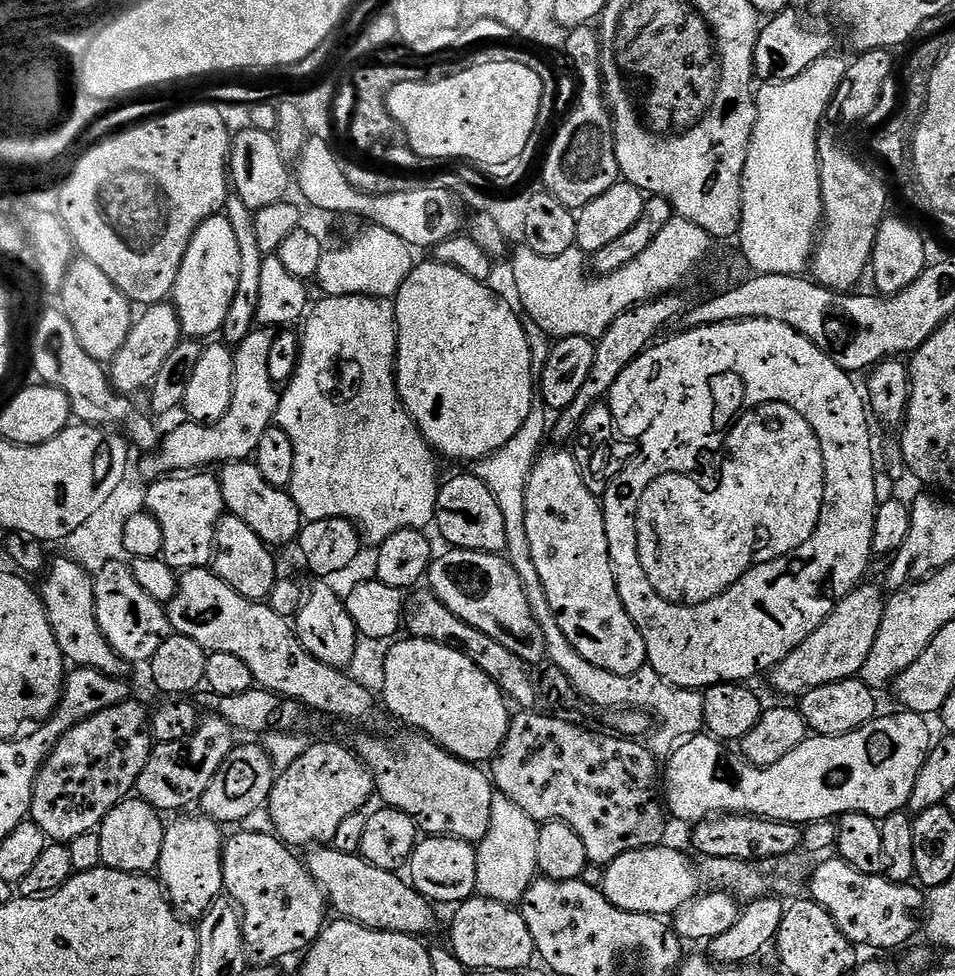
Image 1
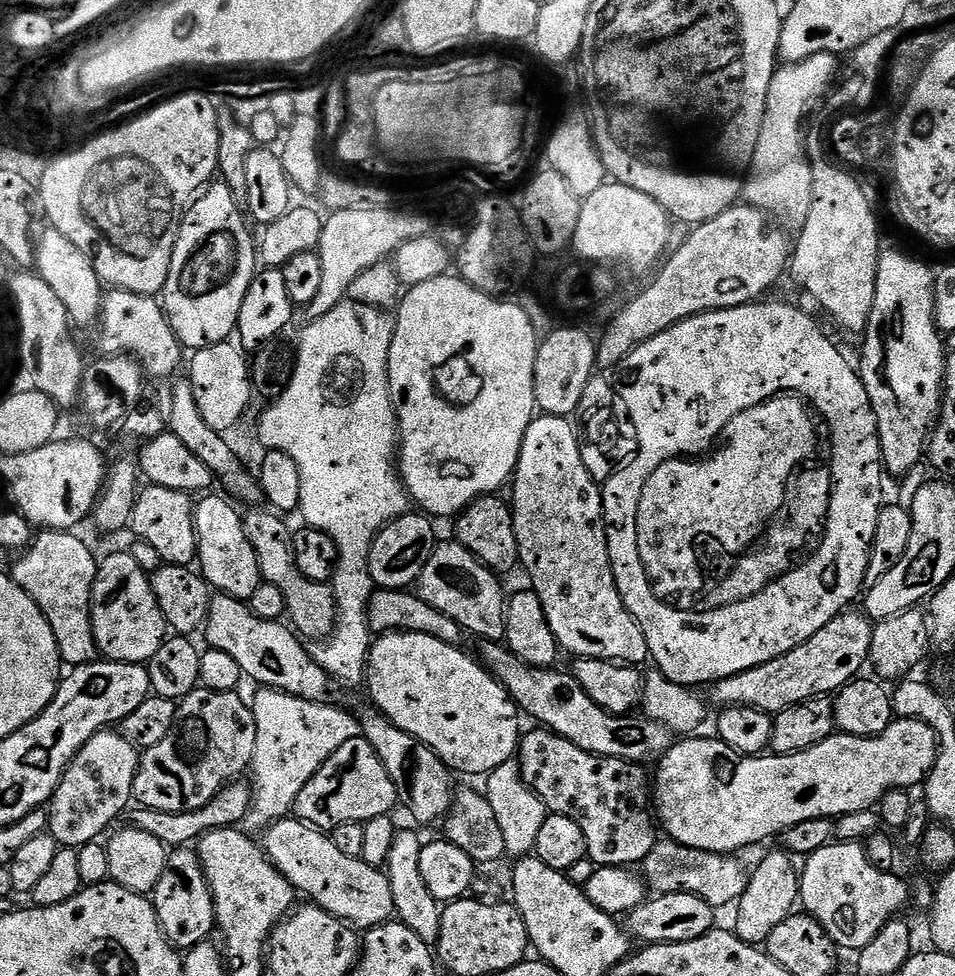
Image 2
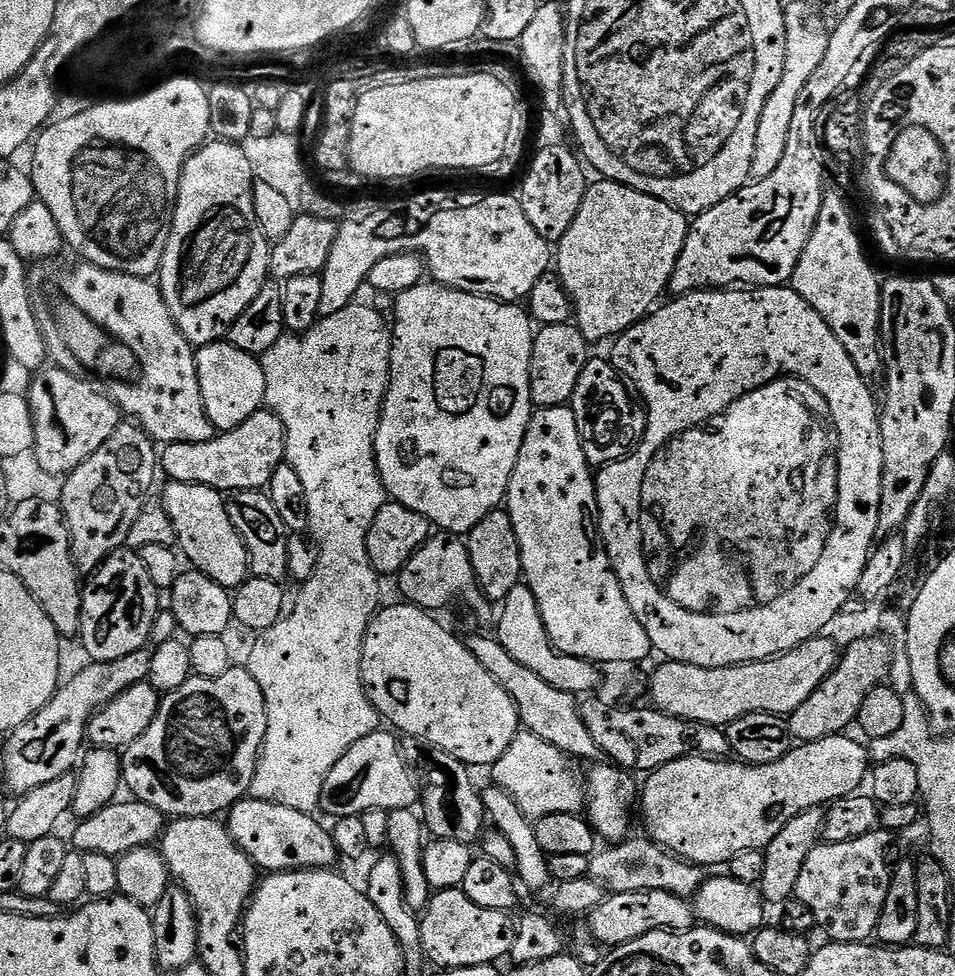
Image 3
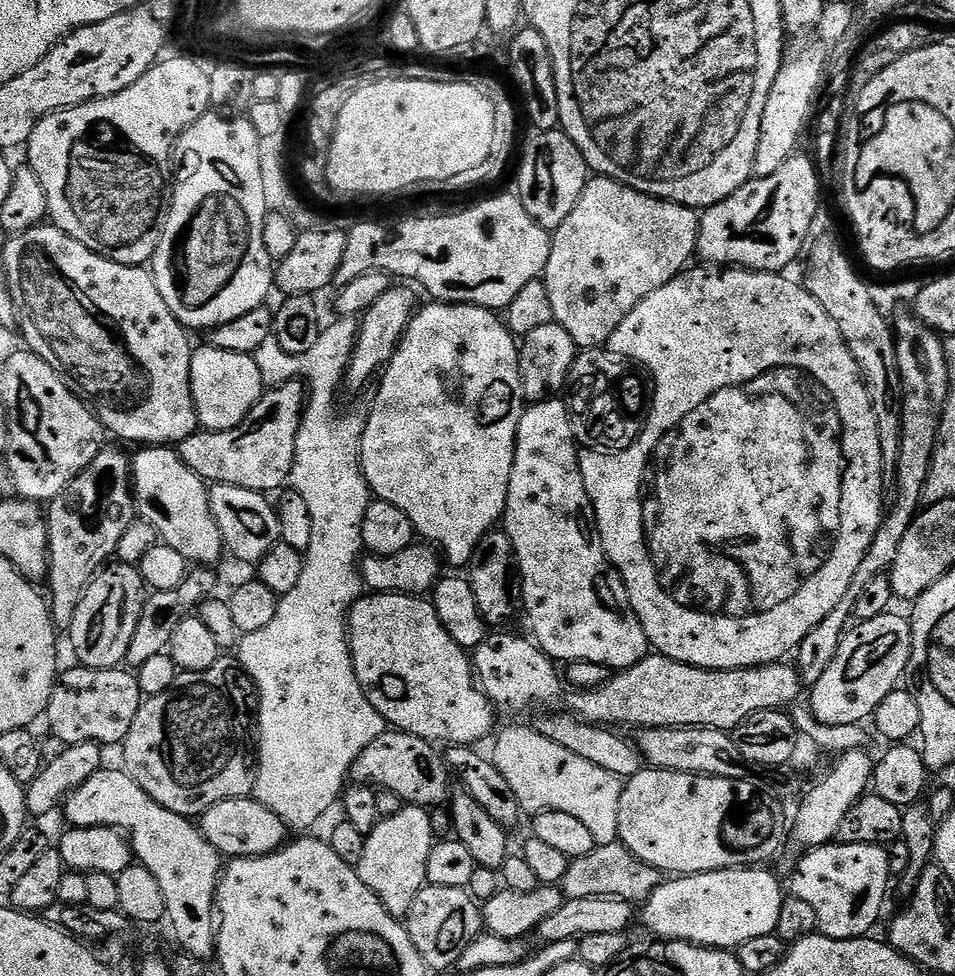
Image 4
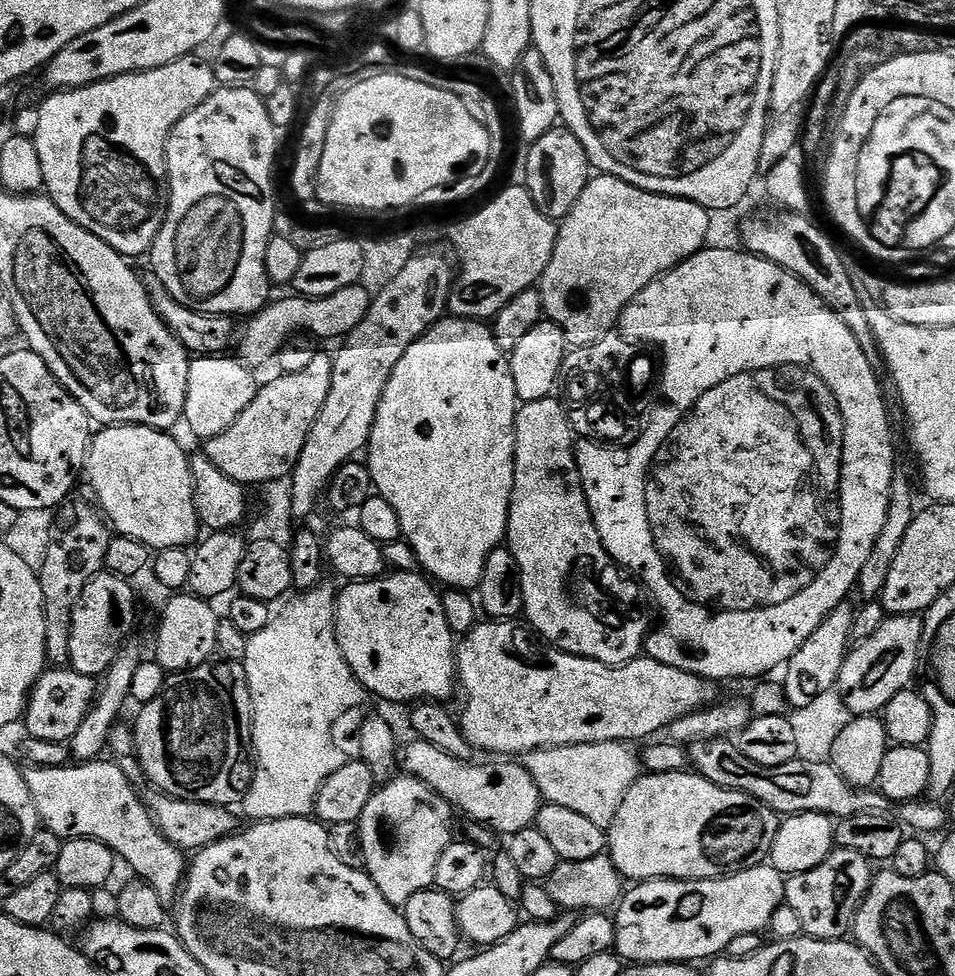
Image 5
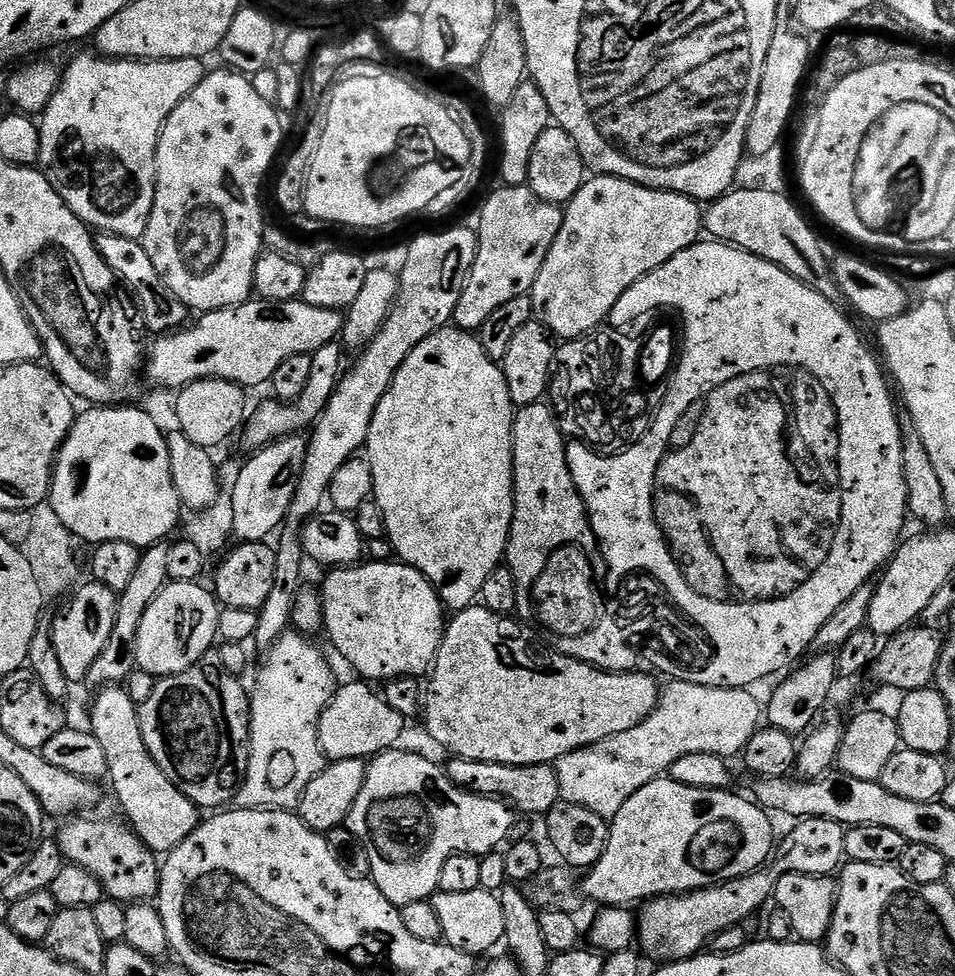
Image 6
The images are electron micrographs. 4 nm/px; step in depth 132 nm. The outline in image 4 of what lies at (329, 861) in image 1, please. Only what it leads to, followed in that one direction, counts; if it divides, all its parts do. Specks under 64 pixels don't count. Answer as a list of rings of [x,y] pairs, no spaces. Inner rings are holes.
[[[254,798],[227,800],[226,802],[218,802],[214,806],[210,806],[206,809],[204,815],[199,817],[198,827],[201,834],[206,838],[206,842],[210,842],[210,846],[214,846],[214,850],[218,850],[221,857],[224,858],[265,856],[278,848],[284,847],[290,836],[290,829],[288,825],[282,822],[282,818],[278,818],[278,814],[274,814],[274,810],[262,806]]]

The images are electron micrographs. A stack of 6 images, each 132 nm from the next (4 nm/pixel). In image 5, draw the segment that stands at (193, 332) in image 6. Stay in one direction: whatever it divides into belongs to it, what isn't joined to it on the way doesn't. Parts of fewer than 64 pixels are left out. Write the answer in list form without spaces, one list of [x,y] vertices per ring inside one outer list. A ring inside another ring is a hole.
[[[359,283],[346,286],[346,290],[338,290],[338,294],[329,296],[305,298],[299,294],[292,294],[289,300],[273,299],[261,312],[255,313],[245,323],[249,324],[245,326],[244,337],[240,340],[239,359],[249,366],[264,364],[267,360],[269,363],[281,347],[297,334],[307,334],[317,341],[318,339],[339,341],[353,332],[358,322],[362,322],[362,318],[366,318],[372,305],[372,298],[373,295]]]

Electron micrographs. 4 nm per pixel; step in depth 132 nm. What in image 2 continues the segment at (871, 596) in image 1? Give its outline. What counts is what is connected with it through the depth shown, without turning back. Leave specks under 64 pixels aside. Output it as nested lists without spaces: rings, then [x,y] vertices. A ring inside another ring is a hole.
[[[845,610],[835,616],[814,638],[806,638],[802,646],[794,646],[786,654],[762,666],[742,670],[742,674],[718,680],[711,685],[711,703],[719,706],[743,706],[757,708],[769,714],[786,710],[795,704],[812,700],[815,696],[828,696],[844,688],[861,675],[860,667],[870,660],[873,621],[863,611]]]

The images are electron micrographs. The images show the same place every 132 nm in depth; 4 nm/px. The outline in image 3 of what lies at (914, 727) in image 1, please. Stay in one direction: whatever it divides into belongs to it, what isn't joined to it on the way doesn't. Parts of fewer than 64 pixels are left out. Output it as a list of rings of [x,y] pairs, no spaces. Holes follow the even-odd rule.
[[[848,734],[801,743],[778,762],[769,764],[747,765],[728,758],[709,758],[693,754],[670,762],[651,773],[645,779],[648,780],[645,784],[643,781],[638,804],[641,809],[644,807],[647,835],[655,844],[667,848],[676,856],[683,856],[691,864],[724,864],[743,852],[767,848],[770,842],[774,842],[774,838],[778,838],[778,830],[782,830],[782,826],[786,826],[790,818],[811,808],[824,808],[843,796],[853,795],[863,780],[865,783],[869,772],[870,757],[867,747],[851,740]]]

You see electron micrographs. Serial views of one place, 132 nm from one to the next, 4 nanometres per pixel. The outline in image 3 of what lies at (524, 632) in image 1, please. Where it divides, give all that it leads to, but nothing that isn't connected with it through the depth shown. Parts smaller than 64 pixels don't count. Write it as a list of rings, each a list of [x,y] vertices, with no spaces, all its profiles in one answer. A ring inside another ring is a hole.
[[[433,534],[402,566],[398,574],[400,592],[405,601],[416,604],[419,608],[437,610],[444,608],[451,600],[461,600],[480,620],[488,620],[492,616],[493,605],[484,597],[476,584],[474,566],[470,562],[468,545],[456,534]]]

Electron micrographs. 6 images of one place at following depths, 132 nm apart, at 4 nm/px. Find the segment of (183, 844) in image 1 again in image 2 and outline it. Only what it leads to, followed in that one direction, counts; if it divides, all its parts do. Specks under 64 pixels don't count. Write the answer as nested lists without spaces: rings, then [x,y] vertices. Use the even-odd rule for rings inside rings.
[[[191,847],[169,851],[166,870],[162,870],[162,878],[158,878],[156,891],[151,893],[150,899],[156,905],[164,937],[172,943],[173,948],[187,950],[213,935],[211,932],[216,928],[216,911],[212,891],[204,876],[200,857]]]

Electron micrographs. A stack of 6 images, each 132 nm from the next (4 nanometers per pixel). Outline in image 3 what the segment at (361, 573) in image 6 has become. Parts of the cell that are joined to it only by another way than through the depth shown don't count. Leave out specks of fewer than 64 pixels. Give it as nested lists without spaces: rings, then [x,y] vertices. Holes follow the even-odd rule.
[[[407,602],[399,603],[392,604],[389,608],[388,605],[381,607],[380,611],[376,613],[376,617],[370,622],[370,626],[366,630],[366,638],[362,642],[362,682],[370,702],[387,723],[389,720],[393,724],[391,727],[397,733],[430,742],[430,746],[438,746],[438,750],[446,750],[446,754],[458,758],[458,762],[469,765],[473,769],[484,767],[484,769],[487,769],[489,766],[496,764],[498,758],[502,758],[502,754],[506,754],[506,749],[510,746],[510,742],[514,742],[514,738],[522,731],[518,710],[514,706],[510,694],[506,694],[506,690],[502,690],[502,686],[498,686],[498,682],[494,682],[494,678],[490,678],[490,674],[486,674],[486,669],[474,659],[474,654],[469,650],[467,643],[463,639],[459,640],[454,633],[447,632],[432,617],[435,615],[429,609],[419,608],[418,605]]]

